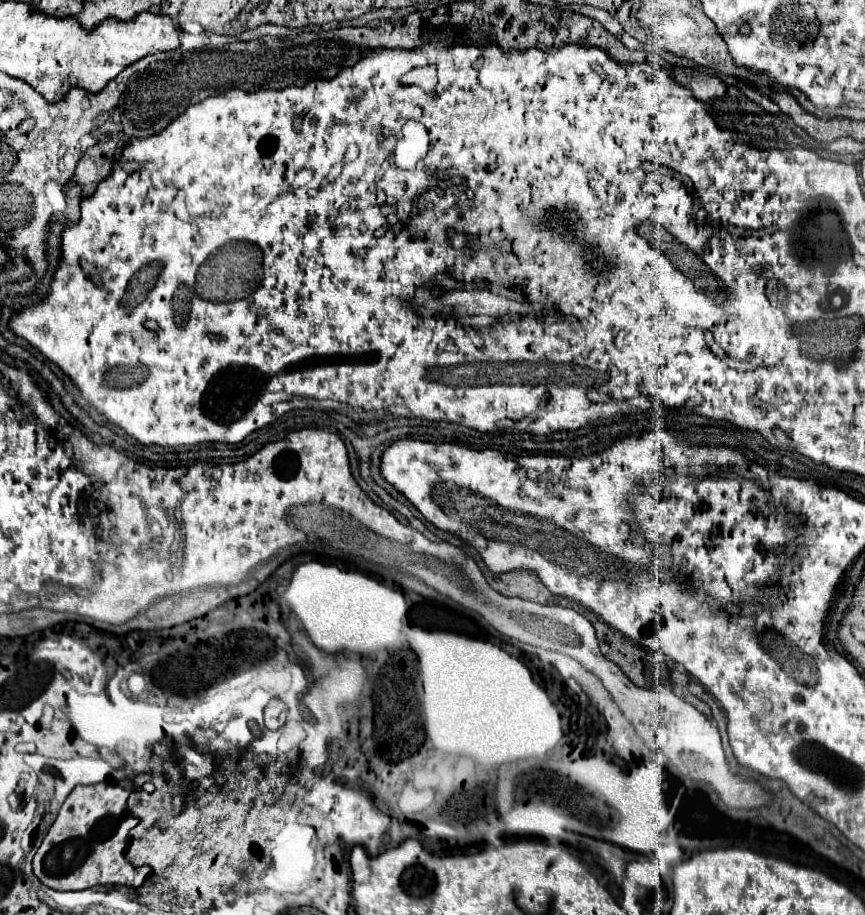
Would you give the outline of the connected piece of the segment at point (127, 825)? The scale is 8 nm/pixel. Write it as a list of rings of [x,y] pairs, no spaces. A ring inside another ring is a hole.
[[[89,784],[89,786],[75,786],[71,794],[65,798],[55,822],[51,824],[47,836],[43,838],[39,850],[33,856],[33,874],[53,890],[87,890],[93,886],[103,884],[121,884],[121,886],[141,886],[143,880],[149,876],[151,866],[135,868],[127,856],[127,842],[129,830],[137,824],[137,820],[127,812],[127,798],[129,790],[123,790],[117,784]],[[73,838],[81,838],[89,846],[87,858],[71,870],[65,862],[57,856],[51,856],[53,850]]]

